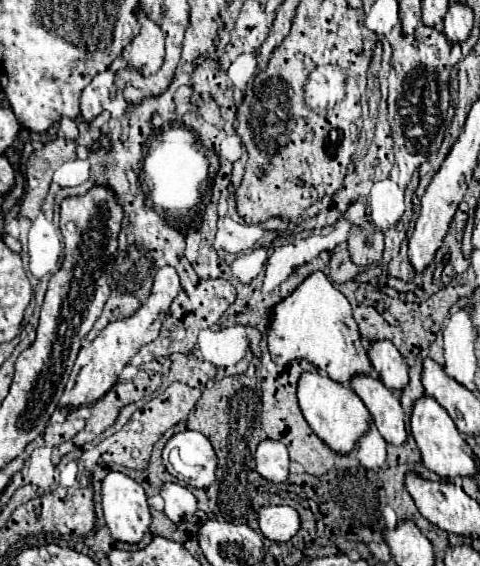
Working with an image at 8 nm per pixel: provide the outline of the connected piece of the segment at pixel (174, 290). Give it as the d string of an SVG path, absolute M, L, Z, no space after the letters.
M163 266L155 274L151 294L137 308L137 312L133 312L131 316L127 316L123 320L115 320L115 322L107 324L107 328L91 344L85 344L81 348L59 404L63 404L63 406L81 406L81 404L89 404L89 402L99 400L101 396L105 396L113 388L113 384L117 382L125 364L139 352L139 348L153 342L159 336L161 324L163 324L163 320L169 312L171 302L179 294L179 290L181 290L181 284L179 284L177 270L173 266Z

